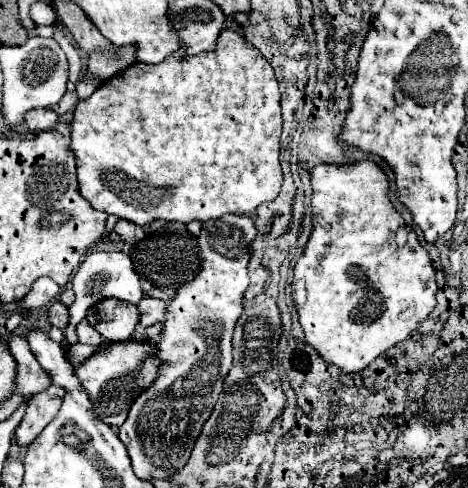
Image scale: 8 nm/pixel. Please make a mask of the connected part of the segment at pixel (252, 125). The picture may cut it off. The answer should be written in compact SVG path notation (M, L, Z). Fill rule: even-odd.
M222 30L218 40L216 40L216 50L196 54L196 56L186 56L182 60L184 50L170 54L164 62L160 64L132 64L126 70L118 72L110 80L102 82L98 90L86 98L80 100L74 118L70 122L70 150L76 158L76 176L78 176L78 192L80 196L90 202L94 210L112 214L116 218L124 218L128 222L134 222L138 226L150 224L152 220L164 220L164 222L182 222L188 224L192 220L216 220L224 214L252 214L262 202L274 200L280 192L282 186L282 170L280 170L280 126L282 126L282 116L280 116L280 92L278 92L278 82L274 76L274 70L270 62L250 44L246 38L234 30Z

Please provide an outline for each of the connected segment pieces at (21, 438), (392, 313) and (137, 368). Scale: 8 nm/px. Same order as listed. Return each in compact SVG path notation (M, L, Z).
M50 386L38 394L34 394L34 398L28 404L28 410L24 414L24 420L20 422L20 426L14 432L14 438L18 442L18 446L28 446L32 442L32 438L36 438L36 434L48 426L48 422L52 422L52 418L58 414L60 406L62 406L62 398L64 398L66 390L60 386Z
M374 162L352 166L320 164L310 170L312 234L294 266L294 302L304 340L324 362L344 374L364 370L376 356L408 338L436 306L438 284L428 252L388 200L388 178Z
M116 342L110 344L106 350L96 352L90 356L84 364L80 364L74 374L82 382L82 388L88 392L94 414L108 426L122 426L132 400L136 394L140 394L144 388L148 388L156 378L156 362L152 364L152 358L148 358L148 350L152 350L152 344L148 342Z

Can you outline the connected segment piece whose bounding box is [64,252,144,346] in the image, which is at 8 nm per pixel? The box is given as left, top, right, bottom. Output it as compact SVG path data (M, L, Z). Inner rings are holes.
M90 252L86 254L86 260L84 264L80 266L80 270L76 272L74 280L74 304L68 308L70 312L70 322L68 326L64 328L64 342L70 346L70 344L76 344L78 342L78 336L76 336L76 326L82 318L86 318L88 310L100 302L100 300L106 300L106 298L118 298L130 302L130 304L136 304L140 302L140 298L144 296L142 292L142 286L140 286L140 280L138 276L134 274L134 266L132 266L132 260L130 256L126 256L124 252Z

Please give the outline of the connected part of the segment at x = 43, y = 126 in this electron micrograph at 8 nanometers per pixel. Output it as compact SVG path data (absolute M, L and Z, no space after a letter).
M30 110L26 116L24 116L24 122L30 130L34 132L42 132L42 130L50 130L56 126L58 122L58 114L54 110Z

